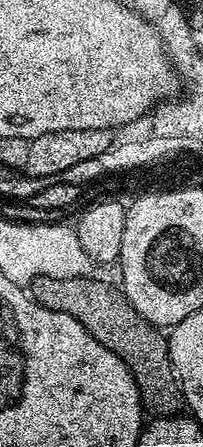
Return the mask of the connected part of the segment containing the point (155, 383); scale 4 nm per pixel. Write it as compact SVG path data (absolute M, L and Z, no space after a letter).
M92 275L70 279L38 277L31 282L30 292L39 305L78 319L78 323L82 323L82 327L86 327L86 331L90 331L90 335L102 343L102 347L114 351L114 355L126 363L140 392L140 404L149 414L156 417L177 416L185 408L184 393L180 390L180 380L172 366L167 336L142 315L138 315L138 311L134 311L123 288L116 286L115 289L94 278Z

